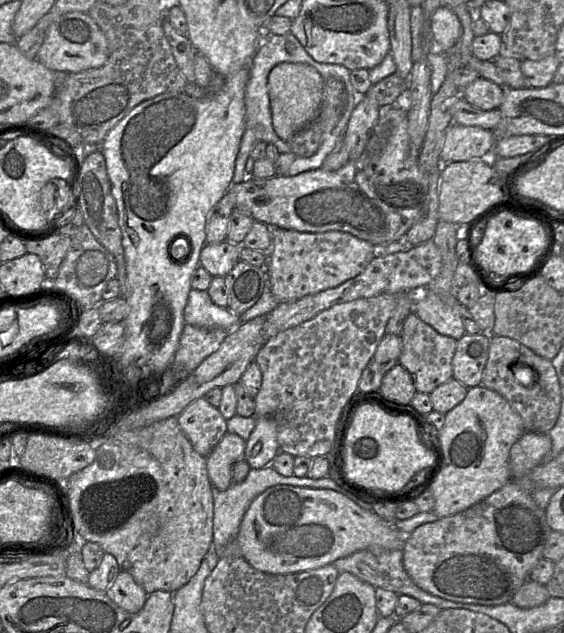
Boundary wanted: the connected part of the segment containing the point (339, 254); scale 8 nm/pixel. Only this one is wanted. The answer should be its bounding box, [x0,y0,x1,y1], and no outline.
[263,227,378,304]

